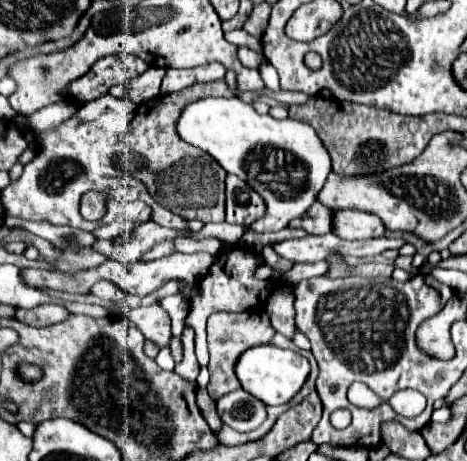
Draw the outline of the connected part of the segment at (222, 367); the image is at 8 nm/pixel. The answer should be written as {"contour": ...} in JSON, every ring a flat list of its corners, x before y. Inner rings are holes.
{"contour":[[254,309,254,311,242,311,242,313,214,313,208,319,208,351,210,351,210,363,208,363,208,371,210,371,210,383,208,383,208,393,210,397,216,401,222,395,240,389,242,385,238,383,236,377,236,363,238,357,256,345,268,345,272,343,276,331,268,319,268,315,262,309]]}

